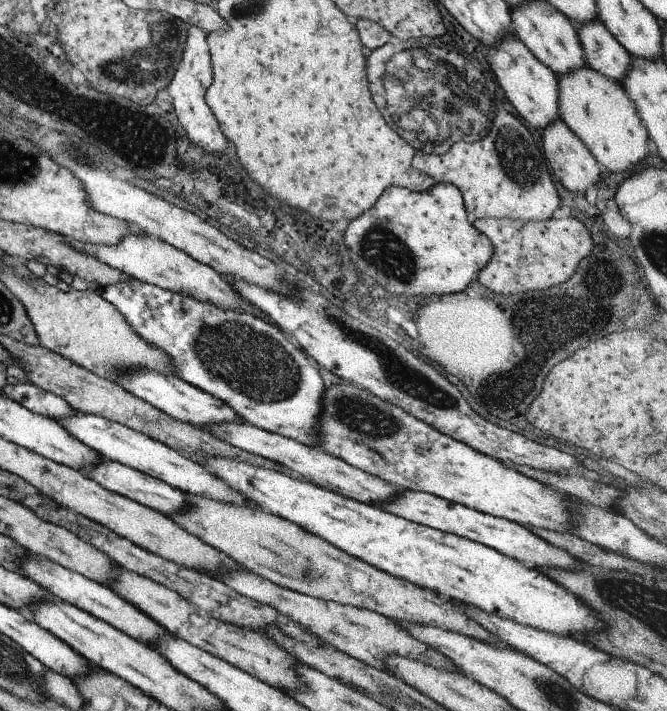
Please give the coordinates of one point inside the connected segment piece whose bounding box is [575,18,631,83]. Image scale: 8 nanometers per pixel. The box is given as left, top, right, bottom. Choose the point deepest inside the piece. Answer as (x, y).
(602, 52)

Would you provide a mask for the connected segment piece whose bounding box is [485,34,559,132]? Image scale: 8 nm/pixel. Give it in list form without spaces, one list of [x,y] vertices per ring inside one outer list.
[[[509,34],[503,37],[498,45],[485,49],[485,58],[495,80],[503,88],[505,97],[517,110],[521,119],[541,132],[545,126],[559,118],[557,75],[548,66],[539,62],[517,37]]]

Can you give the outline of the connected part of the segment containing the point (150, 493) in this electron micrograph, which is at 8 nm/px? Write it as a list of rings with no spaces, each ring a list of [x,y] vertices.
[[[102,458],[97,465],[93,465],[89,469],[84,470],[84,474],[104,489],[109,489],[117,494],[126,496],[165,516],[179,514],[188,504],[186,493],[182,493],[179,489],[171,488],[166,482],[158,480],[158,478],[149,476],[148,474],[115,461],[105,461]]]

